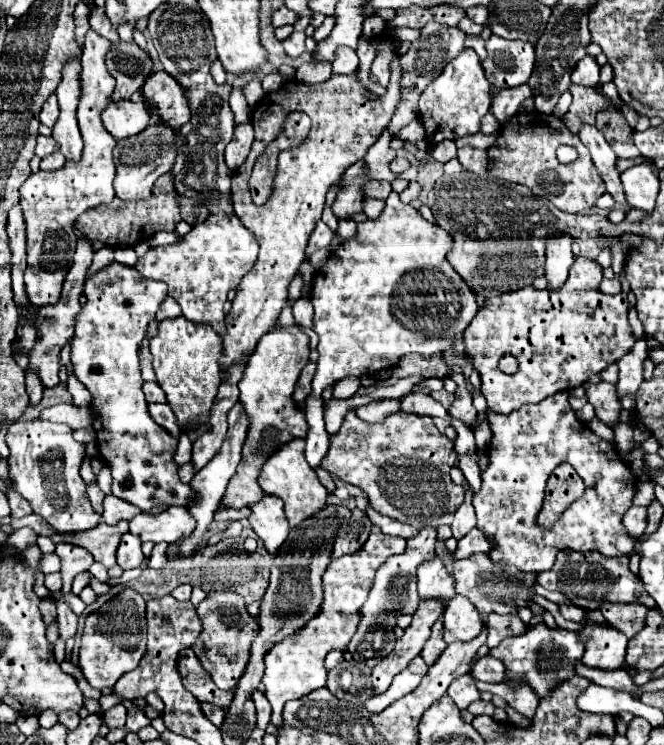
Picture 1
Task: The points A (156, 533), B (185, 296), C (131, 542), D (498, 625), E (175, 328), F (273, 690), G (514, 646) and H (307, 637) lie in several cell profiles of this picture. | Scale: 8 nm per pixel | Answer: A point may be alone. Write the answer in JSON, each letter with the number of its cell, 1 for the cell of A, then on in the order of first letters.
{"A":1,"B":2,"C":3,"D":4,"E":5,"F":6,"G":7,"H":6}

